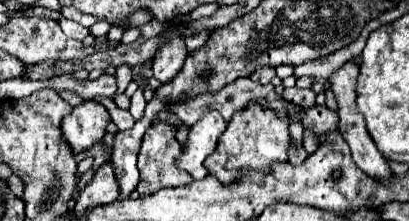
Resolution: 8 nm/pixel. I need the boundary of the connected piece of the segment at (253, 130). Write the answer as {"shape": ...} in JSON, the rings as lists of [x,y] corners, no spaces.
{"shape":[[[248,105],[248,109],[238,111],[222,133],[216,151],[206,157],[204,165],[210,175],[214,175],[222,185],[232,185],[242,179],[242,169],[254,169],[270,173],[274,163],[288,161],[290,131],[286,119],[280,119],[276,111],[262,109],[260,105]]]}

